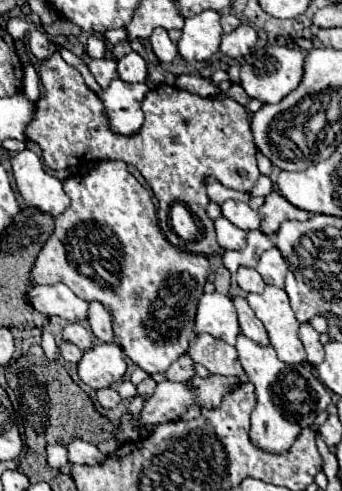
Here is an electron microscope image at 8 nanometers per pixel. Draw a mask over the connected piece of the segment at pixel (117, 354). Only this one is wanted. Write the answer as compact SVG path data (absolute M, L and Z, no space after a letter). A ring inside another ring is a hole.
M96 344L84 352L78 364L78 374L84 384L100 390L120 382L126 374L126 368L128 364L118 344Z

